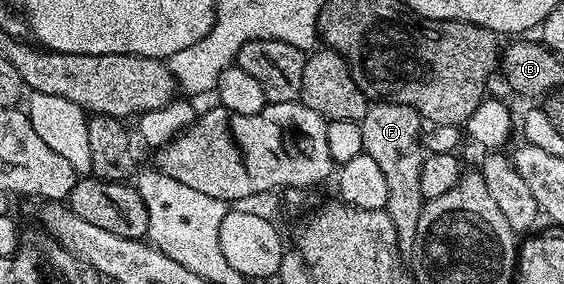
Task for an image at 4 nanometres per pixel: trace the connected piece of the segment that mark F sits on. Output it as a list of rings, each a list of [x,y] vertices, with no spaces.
[[[374,101],[367,108],[360,124],[363,133],[362,152],[372,155],[372,159],[380,163],[380,171],[384,171],[384,180],[388,182],[385,210],[392,219],[392,227],[396,227],[398,249],[403,255],[413,254],[416,227],[420,227],[420,211],[424,204],[420,191],[420,167],[424,156],[423,118],[404,103]]]

